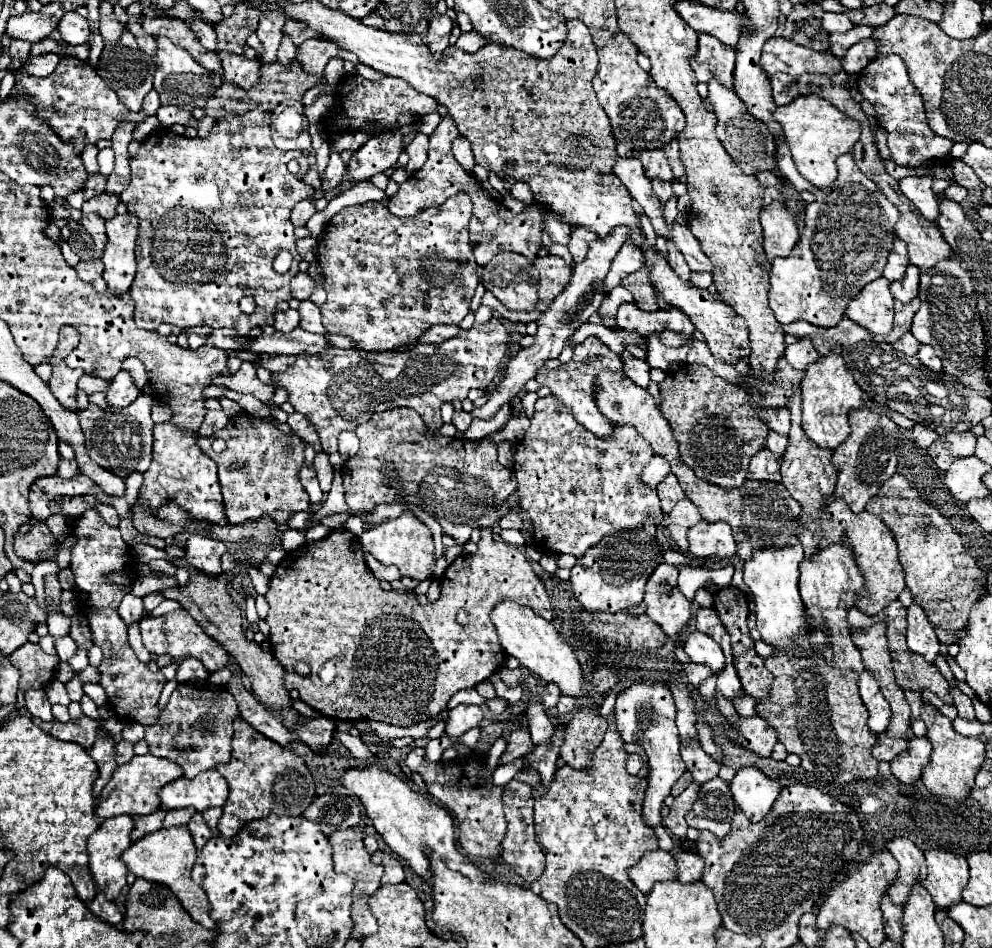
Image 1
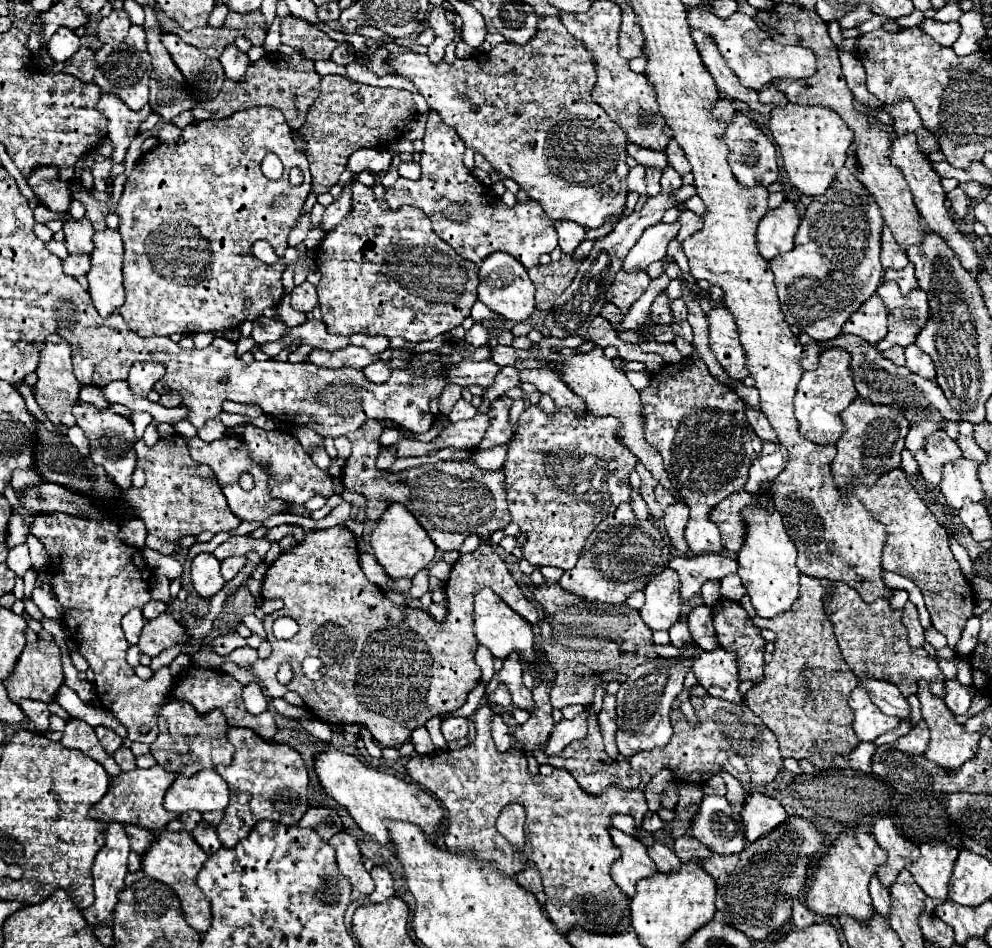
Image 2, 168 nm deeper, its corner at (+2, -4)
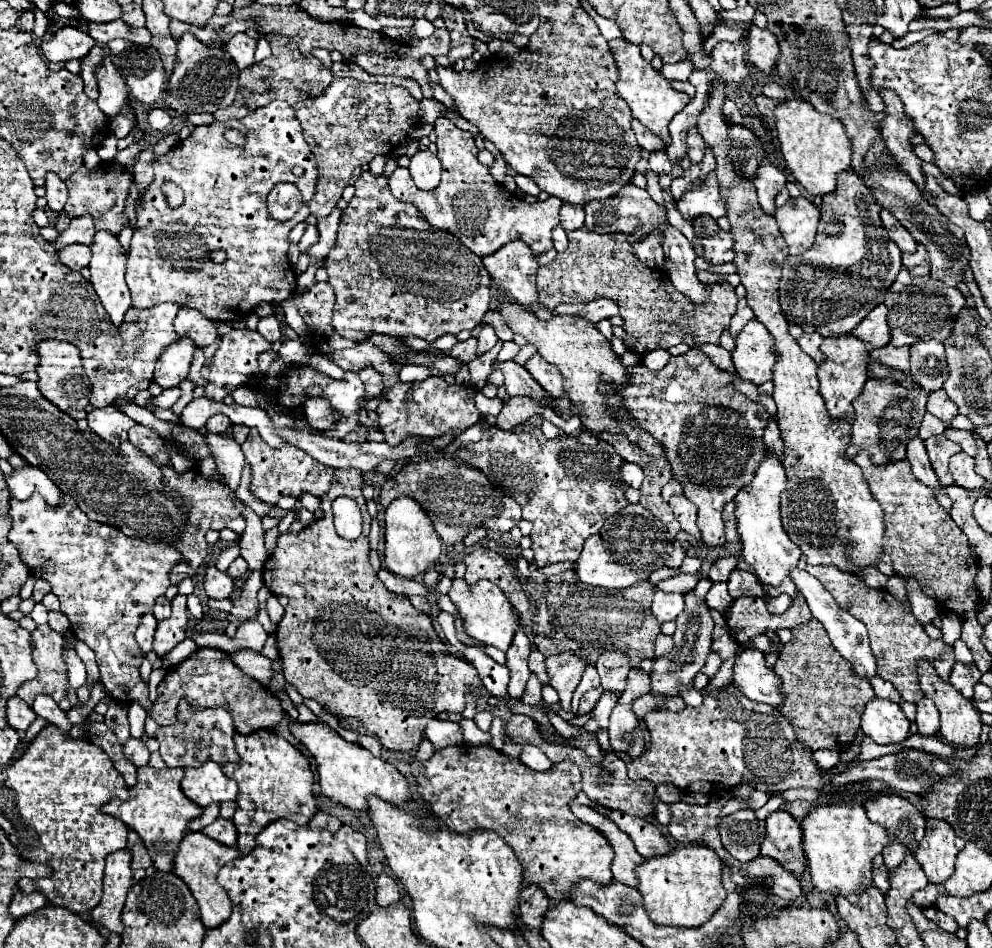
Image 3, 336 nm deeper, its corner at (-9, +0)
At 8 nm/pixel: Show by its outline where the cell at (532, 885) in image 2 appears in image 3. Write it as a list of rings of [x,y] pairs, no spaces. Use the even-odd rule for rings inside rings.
[[[528,886],[522,892],[522,902],[520,902],[520,918],[528,930],[540,930],[542,918],[546,910],[550,908],[550,902],[544,894],[542,888]]]

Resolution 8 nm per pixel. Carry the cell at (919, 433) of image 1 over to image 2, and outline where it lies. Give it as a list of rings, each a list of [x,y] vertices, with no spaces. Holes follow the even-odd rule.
[[[915,422],[915,424],[911,424],[909,434],[907,434],[907,438],[905,438],[905,448],[911,450],[911,452],[917,452],[917,450],[925,444],[925,438],[927,438],[931,432],[935,432],[935,430],[937,430],[937,428],[929,430],[923,422]]]

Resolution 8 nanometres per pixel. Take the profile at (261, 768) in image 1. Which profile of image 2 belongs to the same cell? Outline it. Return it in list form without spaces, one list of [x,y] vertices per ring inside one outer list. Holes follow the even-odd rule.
[[[229,728],[227,738],[235,746],[235,756],[229,766],[217,768],[217,772],[231,790],[229,806],[217,826],[221,844],[225,848],[235,848],[235,844],[243,840],[249,830],[253,830],[253,826],[261,820],[273,820],[285,826],[295,826],[309,808],[309,778],[299,752],[287,744],[265,742],[261,740],[261,736],[247,728]]]

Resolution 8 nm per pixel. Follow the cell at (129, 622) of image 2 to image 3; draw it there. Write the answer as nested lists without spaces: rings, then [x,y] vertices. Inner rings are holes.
[[[146,614],[142,616],[142,622],[136,630],[136,642],[138,646],[142,648],[142,652],[150,652],[152,650],[152,640],[154,640],[154,630],[156,630],[156,618],[152,614]]]

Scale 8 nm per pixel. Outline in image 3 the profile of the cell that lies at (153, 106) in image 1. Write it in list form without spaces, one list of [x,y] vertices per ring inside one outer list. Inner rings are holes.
[[[104,56],[100,66],[96,68],[96,82],[100,86],[100,96],[96,102],[104,114],[116,116],[116,114],[120,114],[122,108],[126,108],[130,104],[130,100],[128,100],[130,96],[128,96],[124,78],[118,74],[116,66],[112,64],[112,60],[108,56]]]

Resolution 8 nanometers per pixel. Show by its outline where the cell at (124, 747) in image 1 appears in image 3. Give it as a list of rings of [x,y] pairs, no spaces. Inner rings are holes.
[[[130,738],[126,744],[124,744],[124,756],[134,764],[134,766],[146,766],[148,764],[148,758],[150,758],[150,752],[146,748],[146,744],[142,740],[136,740],[136,738]]]

